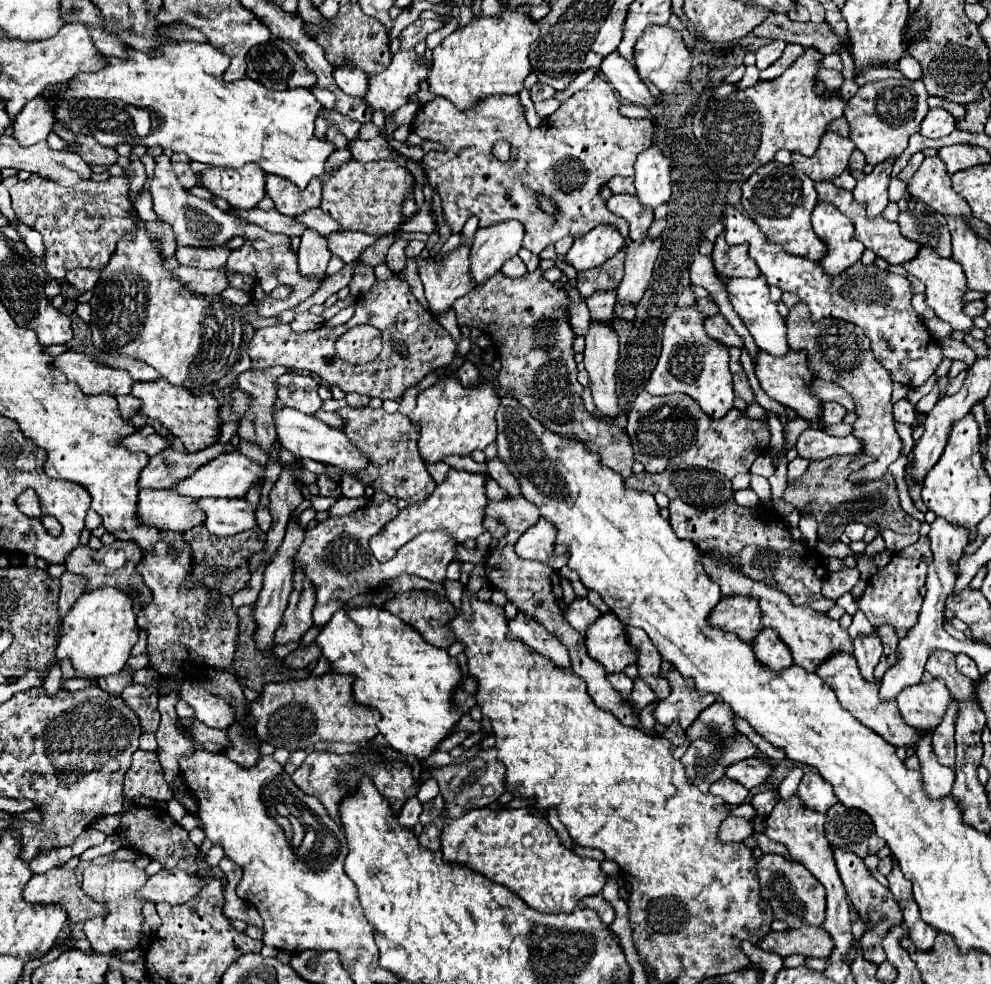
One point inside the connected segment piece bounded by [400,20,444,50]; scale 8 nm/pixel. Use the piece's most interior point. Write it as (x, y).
(420, 29)

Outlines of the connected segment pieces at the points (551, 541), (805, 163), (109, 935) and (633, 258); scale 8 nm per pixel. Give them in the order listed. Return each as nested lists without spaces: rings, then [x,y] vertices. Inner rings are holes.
[[[540,518],[534,528],[526,530],[520,536],[516,544],[516,554],[526,560],[538,560],[538,562],[548,564],[552,558],[556,558],[554,546],[556,546],[554,524]]]
[[[826,132],[814,156],[806,158],[802,154],[792,154],[792,166],[802,170],[814,182],[832,182],[848,168],[848,158],[854,150],[850,138],[842,138],[836,132]]]
[[[114,860],[102,866],[96,864],[88,864],[84,868],[84,876],[82,876],[82,890],[94,898],[94,900],[102,900],[108,908],[106,916],[96,916],[88,922],[84,922],[84,934],[92,944],[92,950],[96,954],[108,954],[108,952],[126,952],[138,946],[138,934],[142,932],[142,906],[146,900],[138,898],[136,892],[146,884],[148,876],[144,874],[144,870],[136,868],[132,862],[124,862],[124,860]]]
[[[646,236],[642,242],[632,240],[626,246],[624,278],[618,286],[618,300],[638,304],[650,282],[660,248],[662,248],[662,238],[650,238],[650,236]]]

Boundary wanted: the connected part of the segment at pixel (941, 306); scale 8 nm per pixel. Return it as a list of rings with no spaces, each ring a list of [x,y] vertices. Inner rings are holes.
[[[922,248],[914,260],[904,264],[904,268],[908,274],[920,278],[926,284],[926,304],[934,310],[938,318],[950,322],[954,330],[968,332],[970,328],[974,328],[974,320],[964,314],[964,294],[968,292],[968,286],[962,266],[958,262],[954,262],[952,258],[940,258],[930,248]]]

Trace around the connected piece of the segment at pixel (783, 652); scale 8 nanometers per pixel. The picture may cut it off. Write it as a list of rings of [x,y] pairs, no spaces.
[[[762,628],[760,634],[754,638],[752,646],[754,646],[756,658],[770,670],[778,672],[794,664],[790,650],[786,648],[786,644],[780,640],[780,636],[772,628]]]

